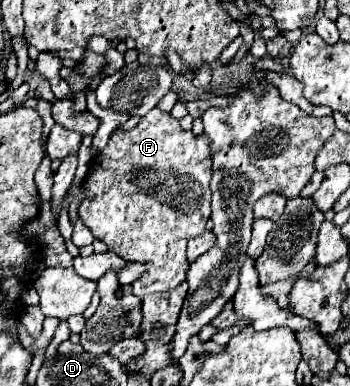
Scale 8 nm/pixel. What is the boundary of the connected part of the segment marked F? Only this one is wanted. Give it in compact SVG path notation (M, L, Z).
M154 108L146 116L142 116L136 128L114 132L104 150L90 158L88 174L82 182L84 196L78 206L78 216L94 234L94 238L102 240L110 252L128 262L142 262L148 266L146 272L132 284L132 292L139 298L154 292L174 290L174 286L180 286L186 280L186 272L190 266L186 258L188 238L204 234L206 222L212 212L210 178L212 150L208 136L184 132L180 120L174 120L170 112L164 112L160 108Z

